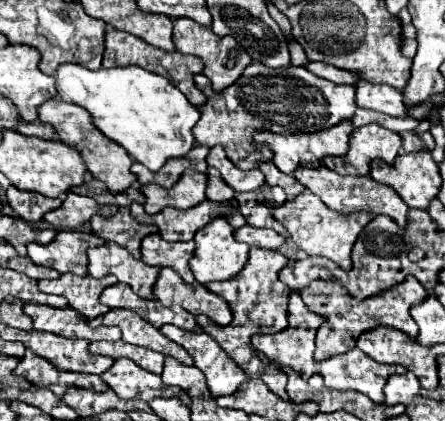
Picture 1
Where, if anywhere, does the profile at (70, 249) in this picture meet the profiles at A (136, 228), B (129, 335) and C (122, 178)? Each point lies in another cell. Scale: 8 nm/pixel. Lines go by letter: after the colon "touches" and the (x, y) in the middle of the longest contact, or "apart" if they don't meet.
A: touches (97, 235)
B: apart
C: apart

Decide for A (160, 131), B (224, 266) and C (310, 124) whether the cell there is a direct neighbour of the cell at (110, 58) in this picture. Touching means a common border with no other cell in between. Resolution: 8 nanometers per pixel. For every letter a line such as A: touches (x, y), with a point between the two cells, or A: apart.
A: touches (160, 76)
B: apart
C: touches (199, 88)

